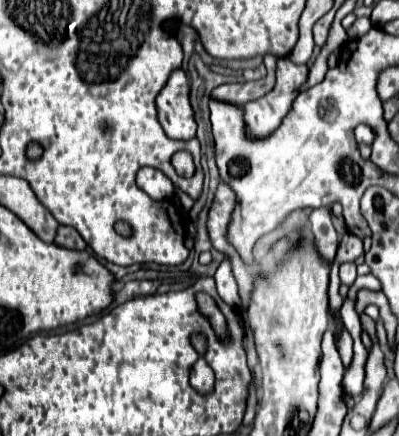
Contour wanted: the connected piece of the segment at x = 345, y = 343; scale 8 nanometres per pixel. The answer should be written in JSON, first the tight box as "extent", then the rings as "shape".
{"extent":[337,330,353,368],"shape":[[[343,330],[343,334],[337,340],[337,348],[339,348],[340,357],[343,360],[343,366],[349,368],[353,358],[353,340],[349,338],[349,334],[345,330]]]}

